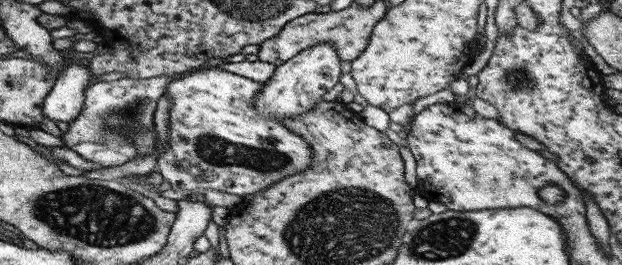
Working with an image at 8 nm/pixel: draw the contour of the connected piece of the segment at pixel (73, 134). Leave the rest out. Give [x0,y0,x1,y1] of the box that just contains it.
[60,68,198,167]

